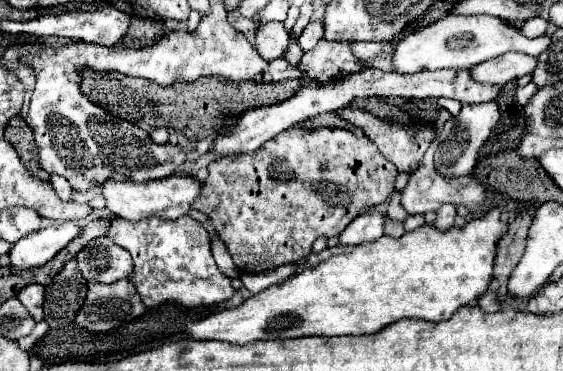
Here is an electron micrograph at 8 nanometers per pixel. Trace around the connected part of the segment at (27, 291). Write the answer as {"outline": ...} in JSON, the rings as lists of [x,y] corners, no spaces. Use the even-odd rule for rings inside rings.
{"outline":[[[28,284],[26,288],[22,288],[18,292],[18,300],[28,308],[30,316],[40,322],[44,318],[44,310],[42,310],[42,302],[44,302],[44,286],[38,284]]]}

